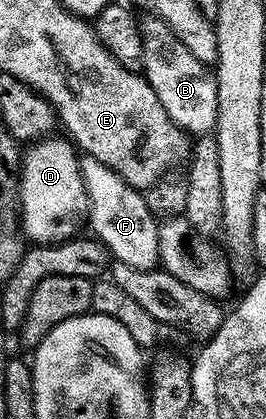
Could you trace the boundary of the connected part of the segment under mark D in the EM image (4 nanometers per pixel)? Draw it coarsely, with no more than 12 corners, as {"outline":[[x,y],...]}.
{"outline":[[69,137],[25,147],[20,230],[65,242],[88,214],[80,154]]}

